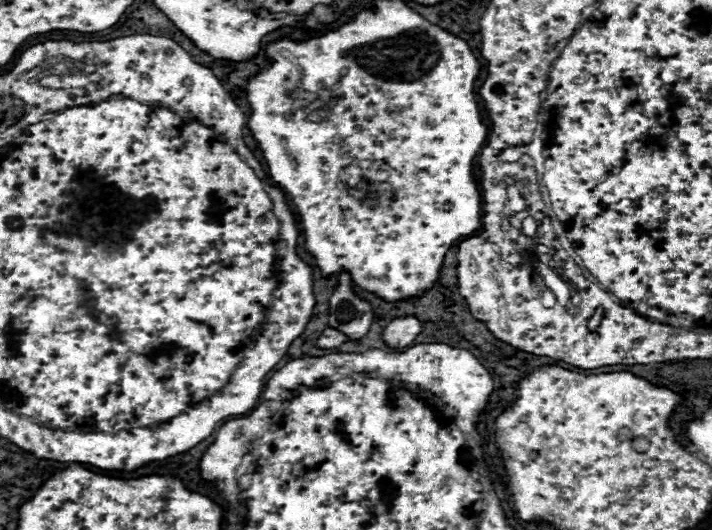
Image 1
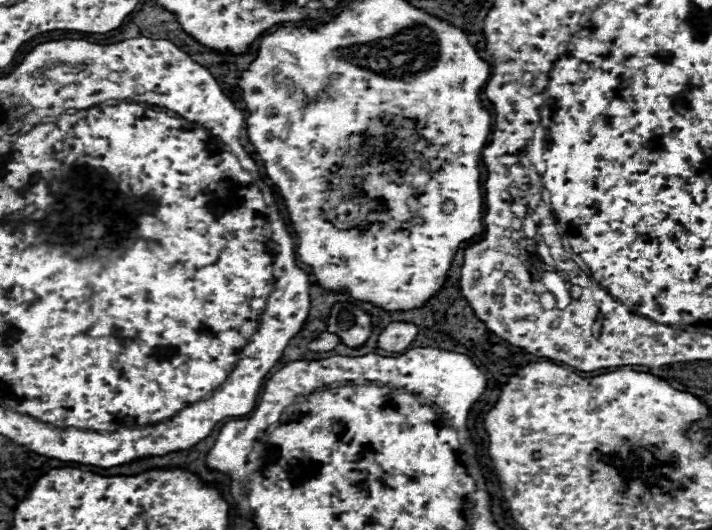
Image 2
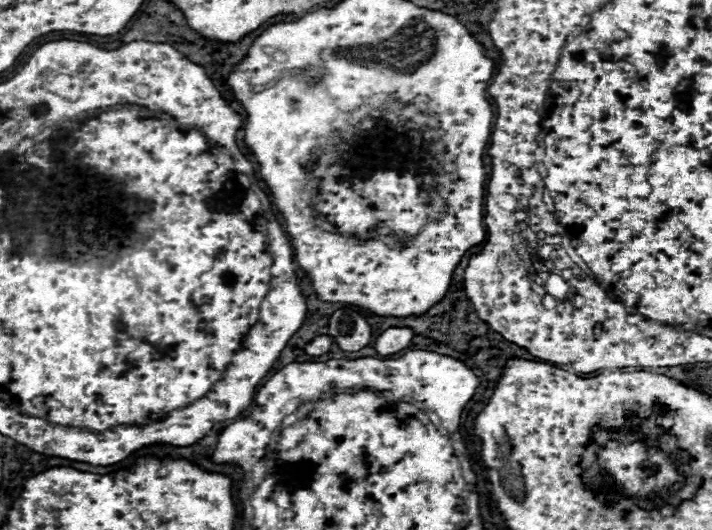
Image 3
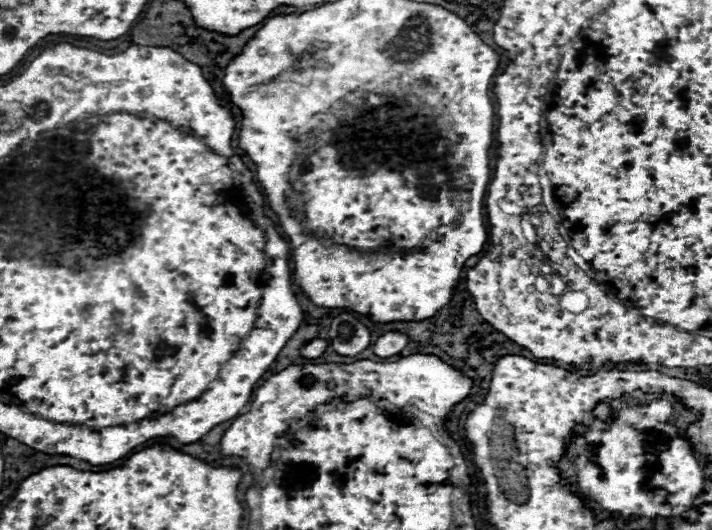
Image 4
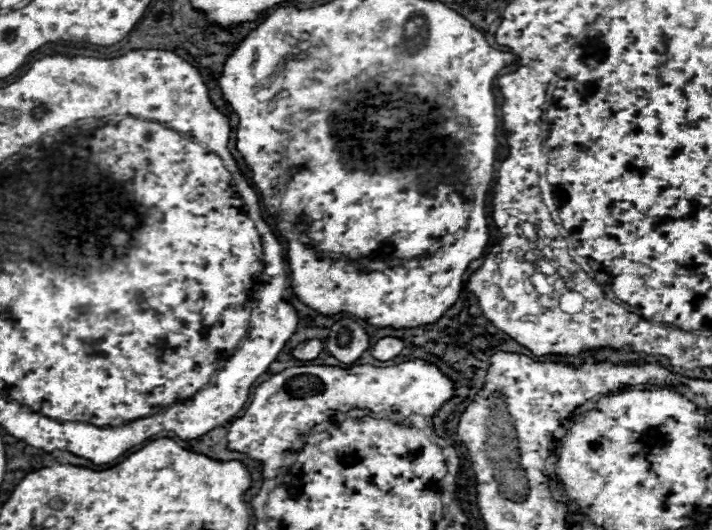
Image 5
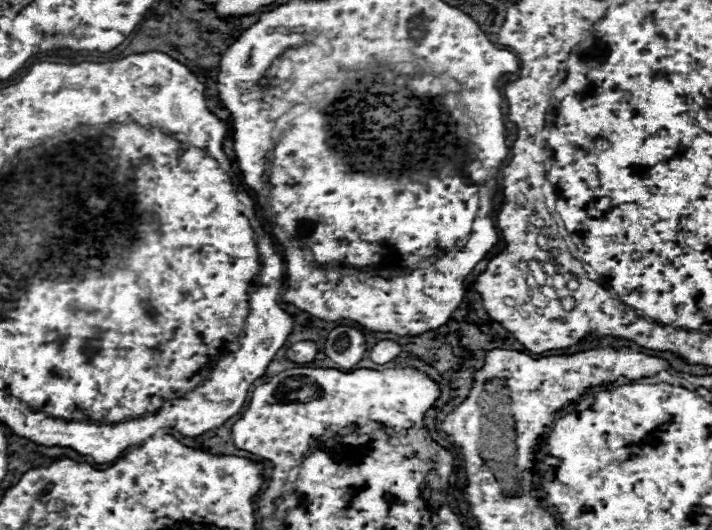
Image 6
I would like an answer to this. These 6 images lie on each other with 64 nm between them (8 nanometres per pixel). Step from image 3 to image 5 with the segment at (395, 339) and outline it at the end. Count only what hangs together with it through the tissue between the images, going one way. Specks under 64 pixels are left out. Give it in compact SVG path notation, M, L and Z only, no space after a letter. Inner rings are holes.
M380 338L374 348L372 348L372 356L380 362L386 362L386 360L392 360L394 356L398 356L400 352L404 350L404 342L400 338Z

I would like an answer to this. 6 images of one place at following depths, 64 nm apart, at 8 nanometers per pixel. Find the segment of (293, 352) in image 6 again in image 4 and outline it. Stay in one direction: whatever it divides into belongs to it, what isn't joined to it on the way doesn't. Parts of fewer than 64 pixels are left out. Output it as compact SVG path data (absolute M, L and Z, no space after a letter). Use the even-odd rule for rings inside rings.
M314 338L314 340L306 342L306 344L300 348L300 356L302 356L302 358L320 358L326 348L328 348L328 342L326 342L326 340Z

